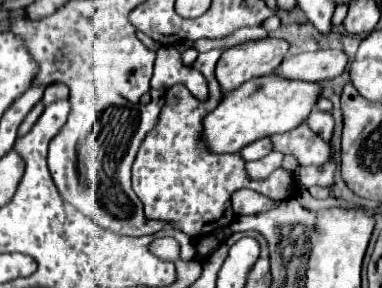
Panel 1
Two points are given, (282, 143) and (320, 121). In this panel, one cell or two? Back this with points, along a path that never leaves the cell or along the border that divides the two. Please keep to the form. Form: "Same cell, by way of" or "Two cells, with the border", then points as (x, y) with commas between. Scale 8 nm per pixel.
Two cells, with the border (307, 121), (307, 123), (310, 125), (310, 128), (316, 134), (319, 134), (326, 142), (330, 143)

